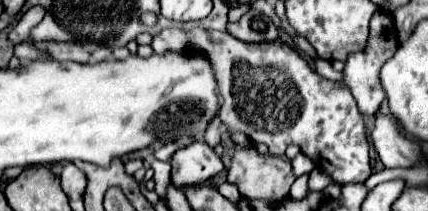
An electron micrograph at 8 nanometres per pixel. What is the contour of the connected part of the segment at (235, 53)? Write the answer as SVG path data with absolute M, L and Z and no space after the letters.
M168 27L154 35L152 41L156 53L168 49L180 51L184 45L194 45L208 53L220 95L224 97L220 119L228 133L244 133L252 141L266 143L272 155L284 155L288 145L298 145L302 153L338 185L364 183L370 177L370 141L364 117L356 109L356 99L344 89L344 83L320 77L310 63L282 39L246 43L228 31Z

